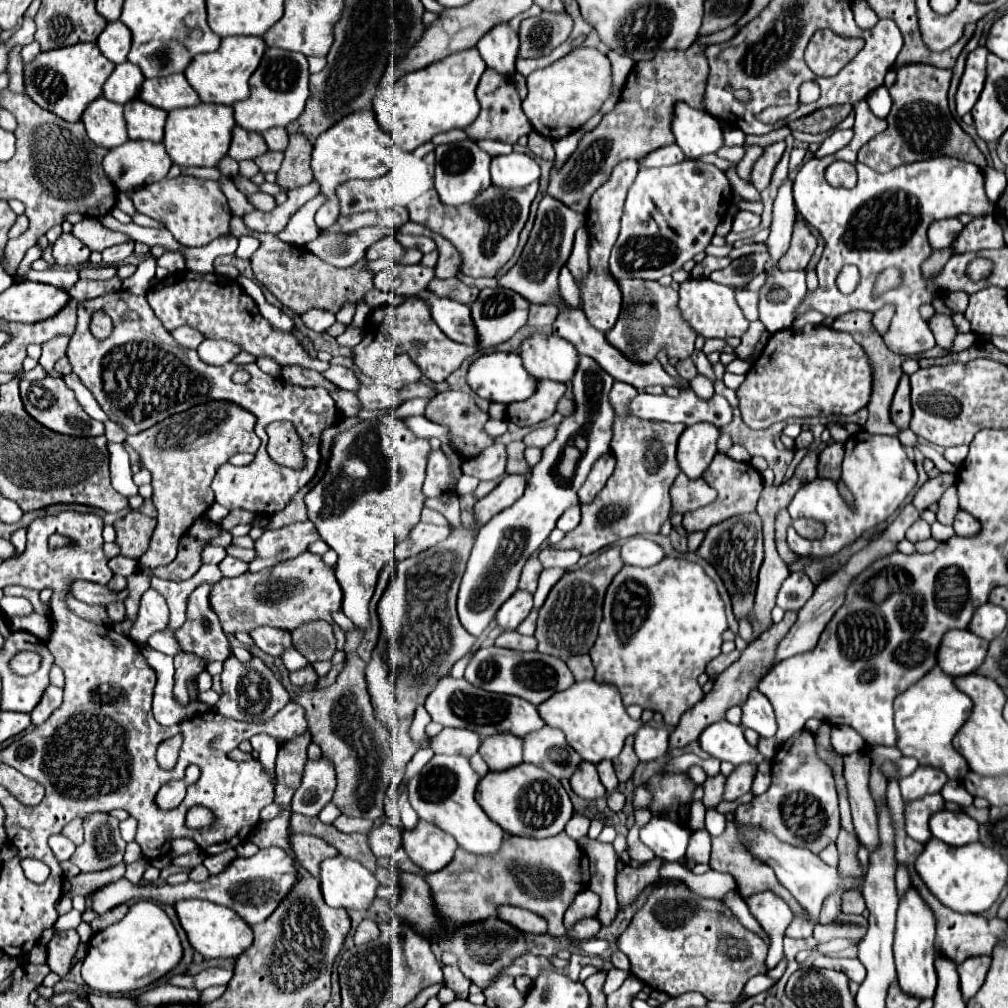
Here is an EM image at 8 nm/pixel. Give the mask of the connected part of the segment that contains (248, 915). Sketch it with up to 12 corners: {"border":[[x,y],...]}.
{"border":[[272,846],[222,874],[184,884],[110,882],[92,894],[104,914],[132,900],[198,898],[264,922],[296,884]]}

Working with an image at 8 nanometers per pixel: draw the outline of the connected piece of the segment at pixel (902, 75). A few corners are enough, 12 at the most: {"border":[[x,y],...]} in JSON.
{"border":[[898,70],[888,128],[858,152],[876,172],[942,154],[986,158],[948,110],[952,72]]}

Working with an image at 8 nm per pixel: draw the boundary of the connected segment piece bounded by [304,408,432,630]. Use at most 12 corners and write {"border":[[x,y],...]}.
{"border":[[396,408],[334,436],[308,520],[362,630],[420,522],[426,438]]}

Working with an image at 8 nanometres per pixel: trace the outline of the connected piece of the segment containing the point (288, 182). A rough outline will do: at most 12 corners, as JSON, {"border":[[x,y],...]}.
{"border":[[292,134],[276,184],[288,192],[312,182],[312,144]]}

